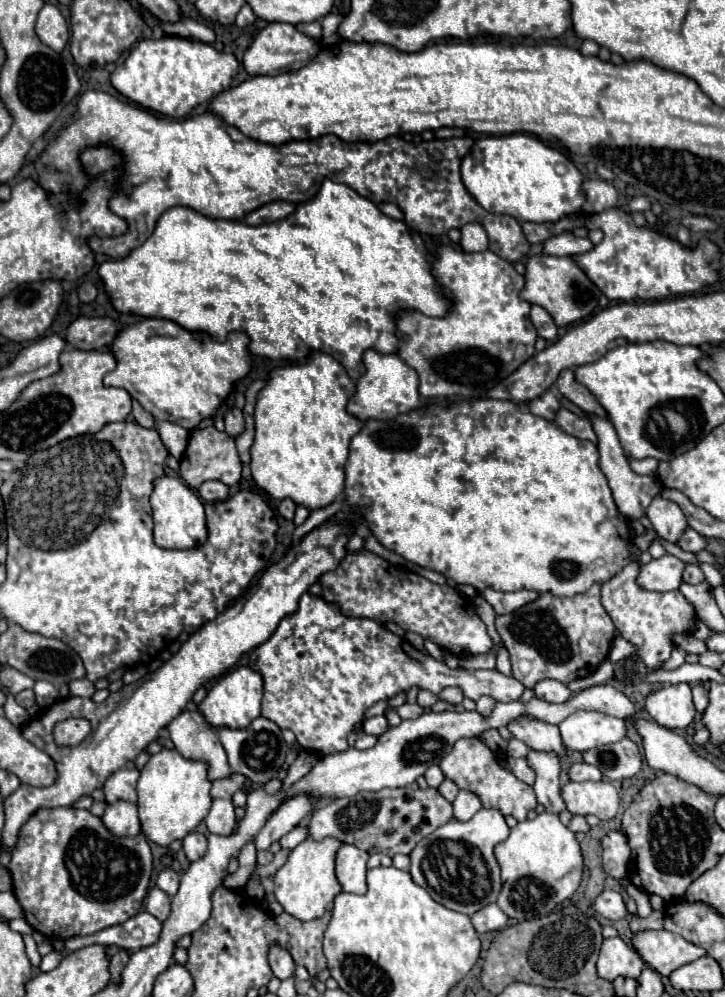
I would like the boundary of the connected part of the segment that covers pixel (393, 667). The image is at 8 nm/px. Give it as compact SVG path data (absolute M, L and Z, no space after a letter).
M304 593L304 595L300 597L300 607L298 607L298 611L296 611L294 615L290 615L290 617L284 617L284 619L280 621L280 625L276 627L276 631L270 635L270 639L264 641L262 645L258 645L258 647L250 653L250 665L254 665L254 669L260 671L260 673L262 673L262 679L264 679L262 715L268 717L268 719L272 719L272 721L274 721L276 725L280 725L282 729L292 729L294 735L296 735L296 741L298 741L298 745L300 745L302 749L310 749L310 751L316 751L316 753L322 753L322 755L332 755L332 753L346 751L346 749L348 749L348 733L350 733L352 729L360 727L360 723L364 721L366 709L372 707L376 701L394 697L398 691L408 691L412 685L418 685L420 689L428 689L428 691L432 691L432 693L440 693L444 687L454 687L454 685L458 685L458 687L462 687L464 695L470 697L470 699L474 699L474 701L476 701L478 697L482 697L482 695L490 695L490 697L494 697L496 701L506 701L506 703L508 703L508 701L518 701L518 699L522 697L522 691L524 691L524 685L522 685L518 679L506 677L506 675L498 673L498 671L482 671L482 669L456 669L456 671L454 671L454 669L446 667L446 663L436 661L436 659L430 657L430 655L422 655L422 653L420 653L418 649L414 649L408 641L404 643L402 637L398 637L396 633L388 631L388 629L382 627L380 623L376 623L376 621L372 621L372 619L366 619L366 617L344 617L344 613L340 611L340 607L338 607L336 603L326 603L322 597L316 597L316 595L310 595L310 593Z

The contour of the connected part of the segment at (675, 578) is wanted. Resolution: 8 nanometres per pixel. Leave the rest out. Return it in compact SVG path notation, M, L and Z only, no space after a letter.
M668 553L660 559L652 559L648 565L642 565L638 583L648 591L674 591L682 583L684 567L684 561Z

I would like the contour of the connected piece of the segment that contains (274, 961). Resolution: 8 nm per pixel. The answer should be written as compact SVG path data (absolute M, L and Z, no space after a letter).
M274 945L270 949L268 961L270 961L270 969L272 969L274 977L278 977L278 979L290 979L290 977L294 977L296 965L294 965L294 959L292 959L292 955L288 951L284 951L278 945Z

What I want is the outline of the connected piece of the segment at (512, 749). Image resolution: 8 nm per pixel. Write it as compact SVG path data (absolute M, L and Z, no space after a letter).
M512 738L508 741L507 746L507 755L514 758L526 757L529 748L522 741L518 741L518 739Z

